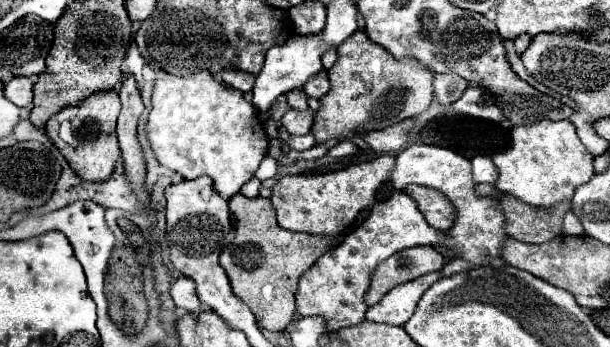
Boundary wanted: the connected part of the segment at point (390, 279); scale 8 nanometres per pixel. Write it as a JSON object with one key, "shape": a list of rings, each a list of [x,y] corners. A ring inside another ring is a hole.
{"shape":[[[413,246],[393,254],[377,266],[371,288],[365,296],[365,304],[375,306],[391,288],[415,280],[423,274],[437,272],[443,268],[443,264],[445,258],[441,262],[441,252],[435,246]]]}

